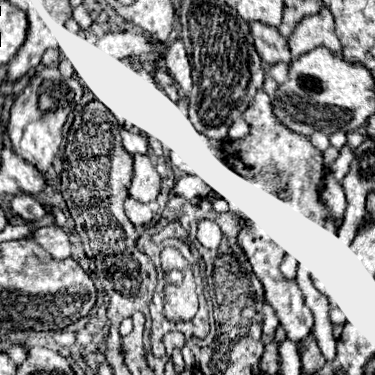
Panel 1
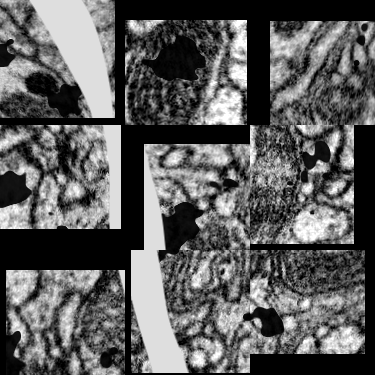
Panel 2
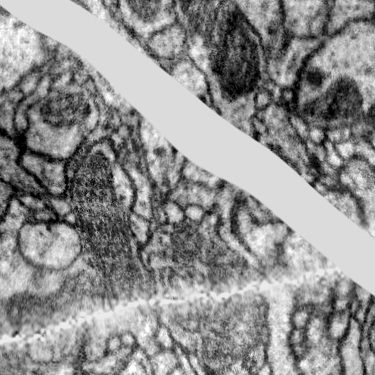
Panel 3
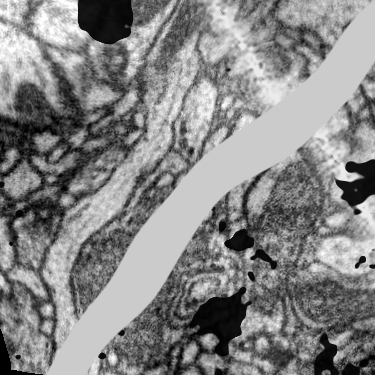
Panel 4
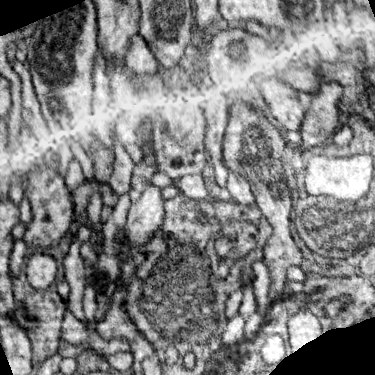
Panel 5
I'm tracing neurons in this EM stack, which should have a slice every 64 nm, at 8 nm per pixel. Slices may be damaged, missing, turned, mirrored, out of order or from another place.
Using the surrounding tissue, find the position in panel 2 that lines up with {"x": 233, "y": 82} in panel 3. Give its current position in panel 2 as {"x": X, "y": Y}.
{"x": 163, "y": 117}

